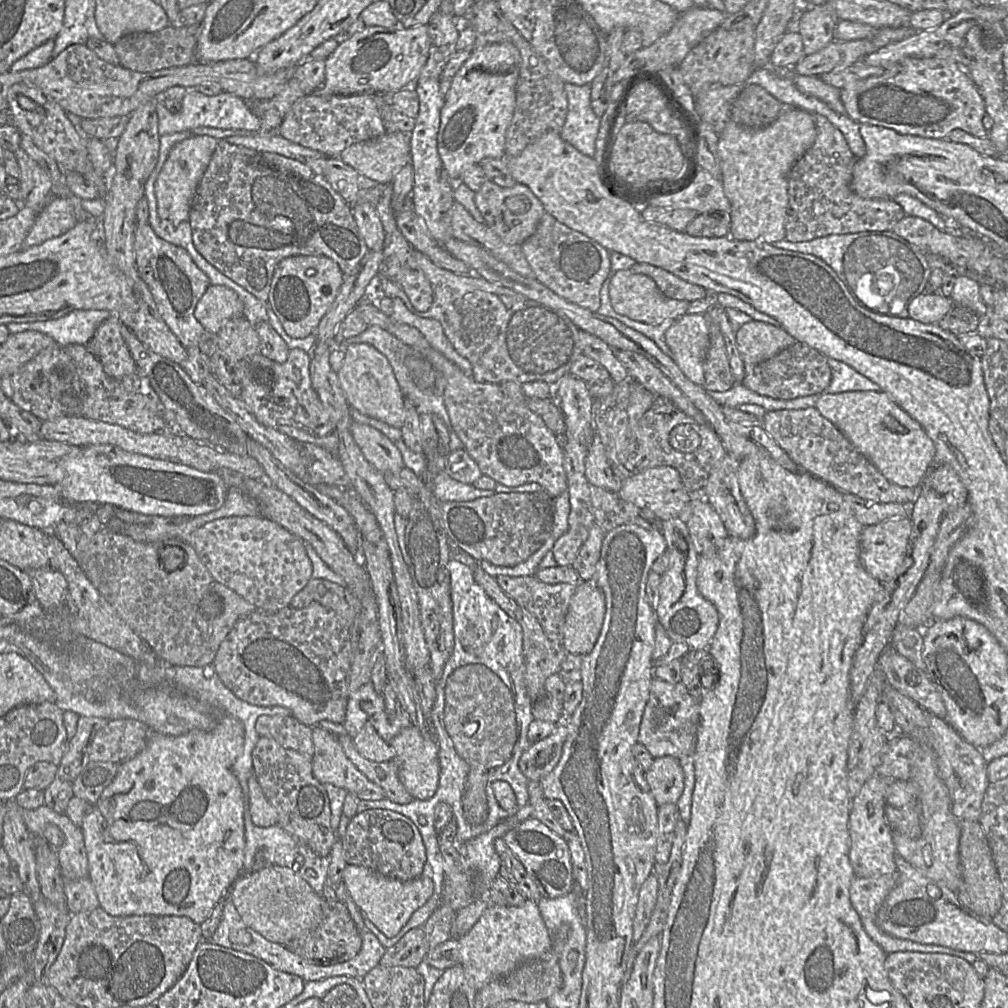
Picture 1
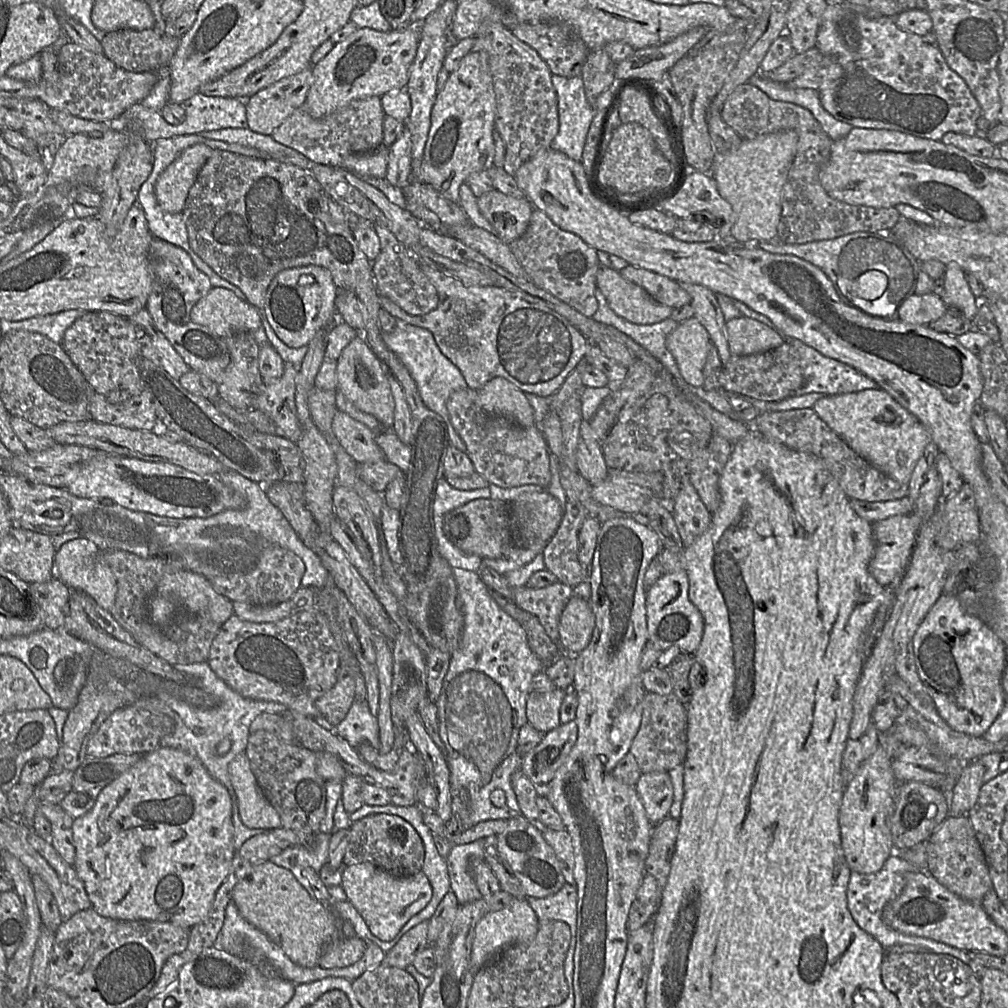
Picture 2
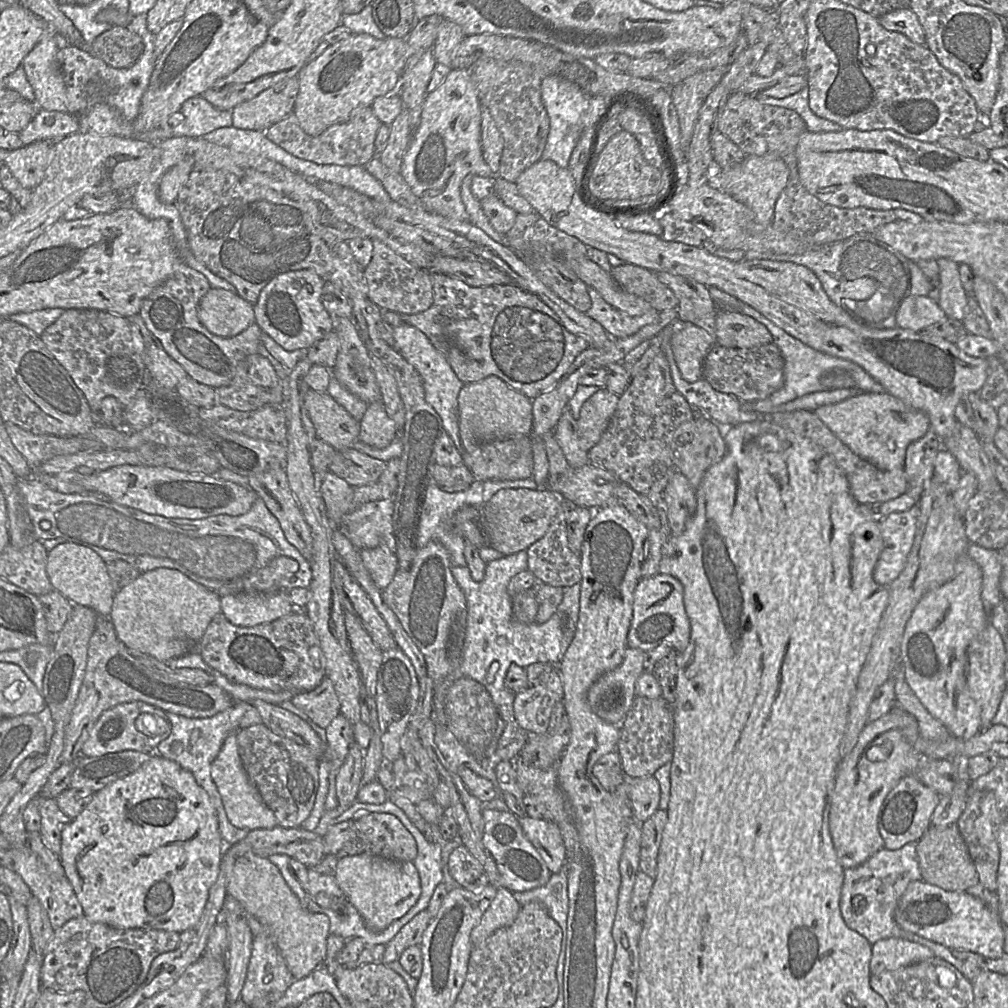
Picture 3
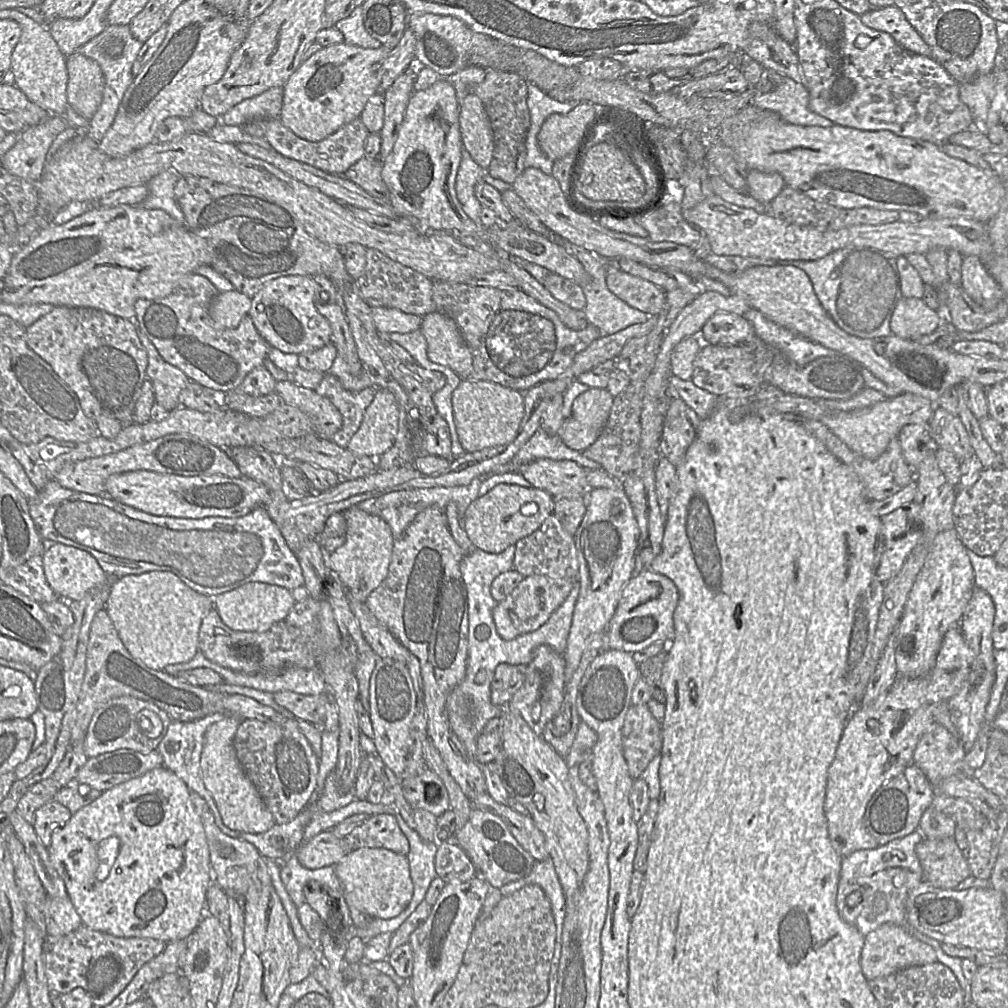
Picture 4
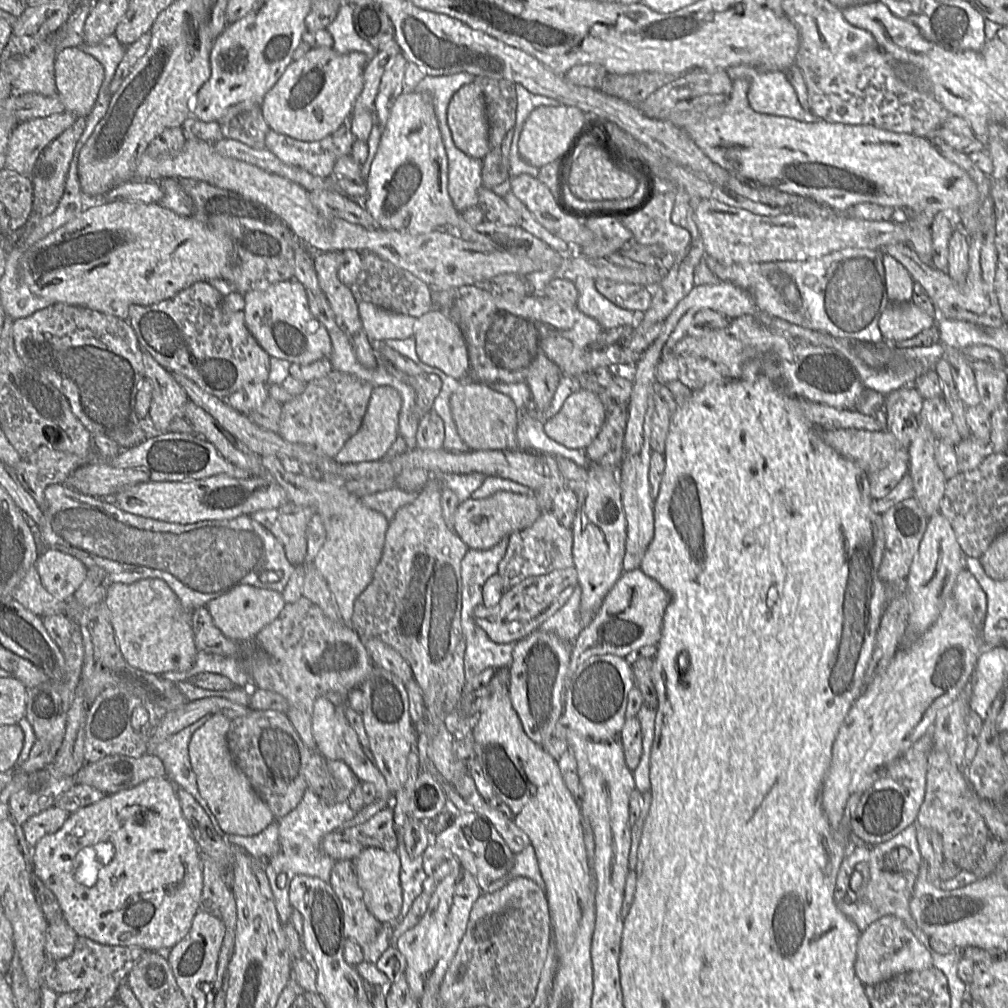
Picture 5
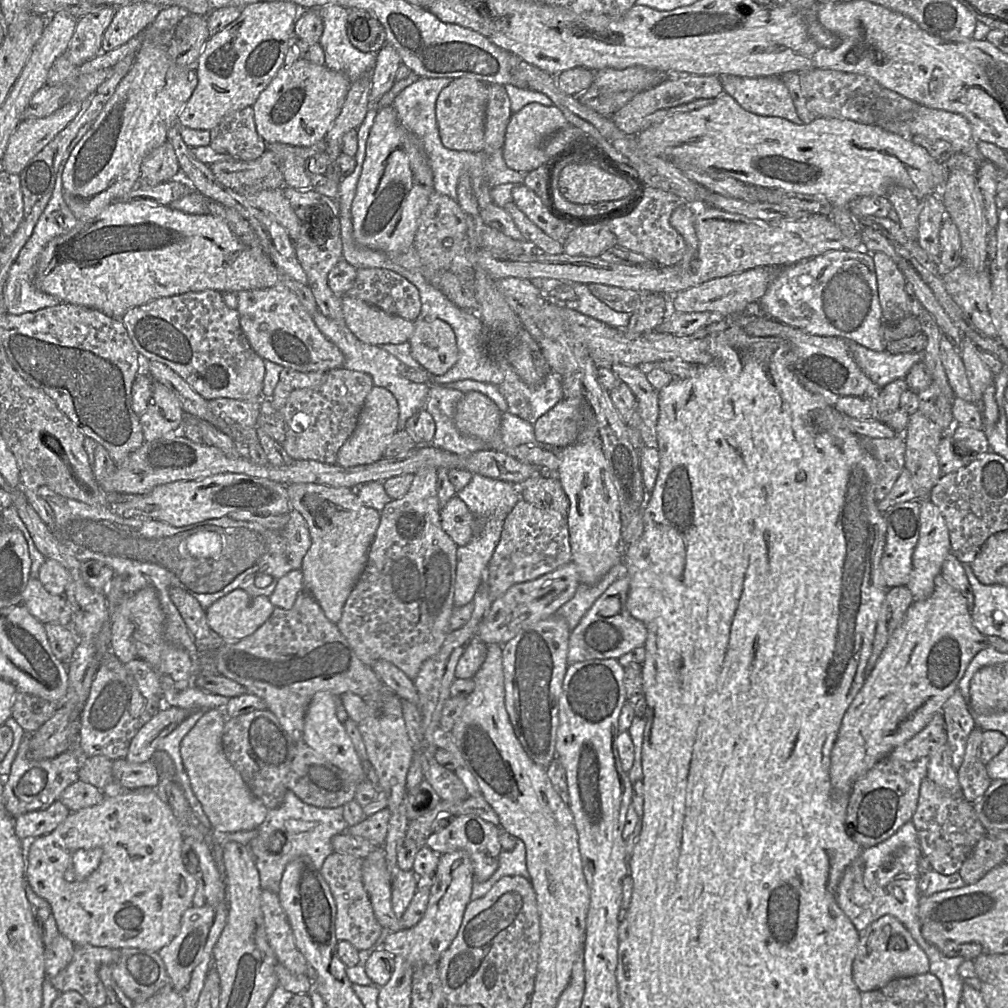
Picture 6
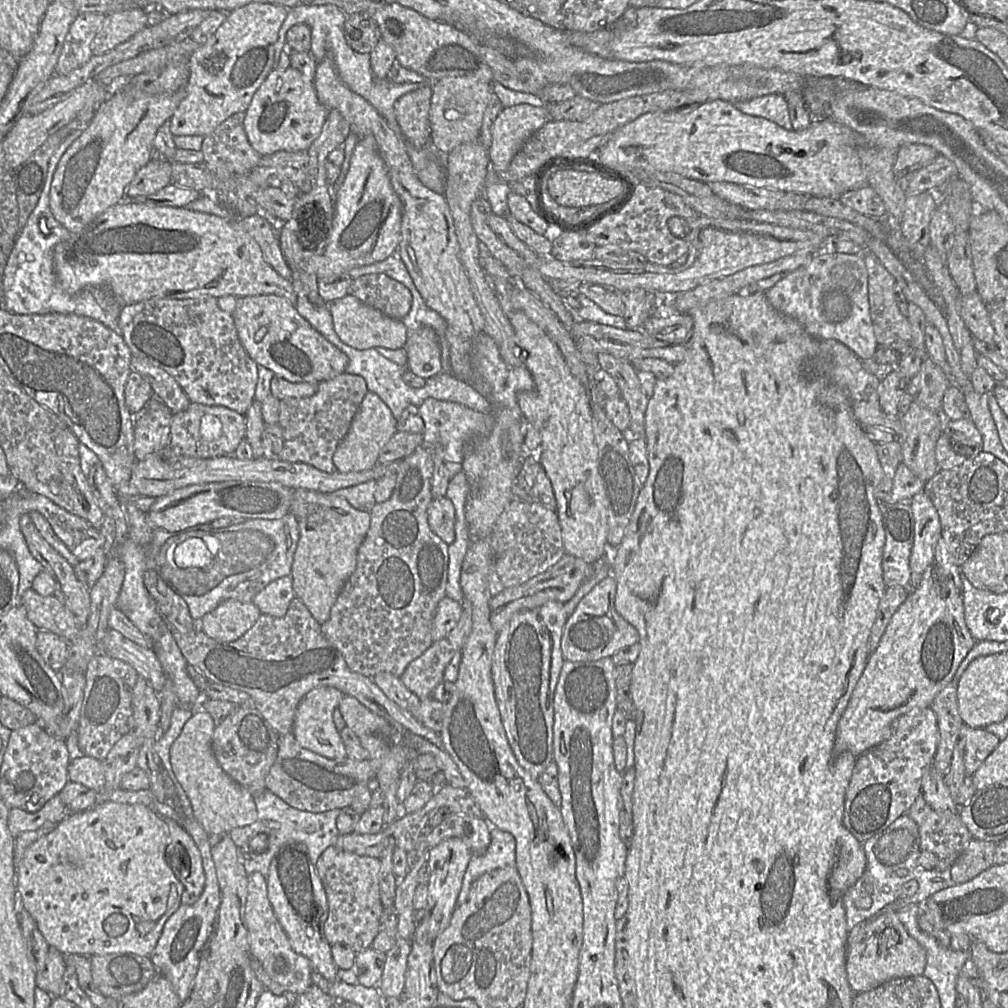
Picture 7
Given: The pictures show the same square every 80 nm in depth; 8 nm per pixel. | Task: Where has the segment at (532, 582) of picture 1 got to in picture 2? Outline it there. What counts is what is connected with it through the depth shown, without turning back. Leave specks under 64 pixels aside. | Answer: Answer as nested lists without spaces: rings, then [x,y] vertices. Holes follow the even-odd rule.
[[[485,566],[480,567],[477,574],[491,591],[534,615],[552,641],[559,641],[560,617],[573,595],[573,587],[560,582],[543,588],[531,588],[527,585],[512,587],[503,575]]]

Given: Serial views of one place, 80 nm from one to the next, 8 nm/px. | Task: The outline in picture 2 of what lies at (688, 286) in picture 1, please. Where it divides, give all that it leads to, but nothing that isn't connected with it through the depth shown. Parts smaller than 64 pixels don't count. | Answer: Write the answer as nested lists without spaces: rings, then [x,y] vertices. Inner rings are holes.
[[[633,265],[624,267],[619,273],[624,279],[642,287],[663,305],[677,309],[690,303],[690,295],[676,280]]]

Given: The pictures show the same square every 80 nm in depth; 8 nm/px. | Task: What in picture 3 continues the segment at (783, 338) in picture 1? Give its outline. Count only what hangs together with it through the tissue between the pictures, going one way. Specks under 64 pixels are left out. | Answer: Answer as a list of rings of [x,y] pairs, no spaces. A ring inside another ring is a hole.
[[[738,310],[719,311],[715,322],[713,345],[727,348],[754,348],[772,344],[767,328]]]

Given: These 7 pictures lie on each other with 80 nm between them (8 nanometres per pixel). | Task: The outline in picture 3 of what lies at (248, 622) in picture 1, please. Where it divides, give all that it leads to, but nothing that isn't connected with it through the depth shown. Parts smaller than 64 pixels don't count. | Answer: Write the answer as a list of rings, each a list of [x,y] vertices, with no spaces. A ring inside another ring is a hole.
[[[305,608],[254,627],[235,626],[223,614],[218,614],[198,643],[198,653],[209,666],[230,680],[273,692],[309,692],[325,678],[325,660]]]

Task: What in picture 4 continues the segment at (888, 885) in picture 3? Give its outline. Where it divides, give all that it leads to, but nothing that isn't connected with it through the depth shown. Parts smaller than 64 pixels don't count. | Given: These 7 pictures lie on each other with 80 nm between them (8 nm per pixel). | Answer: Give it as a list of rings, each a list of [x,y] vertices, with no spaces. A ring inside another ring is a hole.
[[[917,830],[902,838],[894,839],[874,849],[857,850],[842,858],[836,894],[836,908],[843,920],[853,925],[862,935],[867,935],[884,923],[905,928],[912,936],[931,946],[937,961],[951,969],[963,992],[965,1005],[971,1002],[970,982],[964,977],[962,959],[947,955],[941,944],[910,927],[906,920],[906,901],[910,891],[923,879],[923,869],[916,854],[916,846],[922,840]],[[895,876],[897,883],[895,885]]]

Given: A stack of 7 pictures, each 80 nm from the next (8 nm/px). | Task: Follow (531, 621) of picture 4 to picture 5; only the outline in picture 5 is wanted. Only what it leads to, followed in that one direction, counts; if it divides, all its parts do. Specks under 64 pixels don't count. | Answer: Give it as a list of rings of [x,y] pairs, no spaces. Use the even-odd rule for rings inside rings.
[[[575,567],[555,570],[545,575],[527,577],[512,588],[507,589],[496,605],[488,608],[483,605],[477,606],[474,609],[476,624],[485,631],[491,641],[497,644],[517,642],[539,629],[546,620],[564,606],[577,585],[578,575]]]

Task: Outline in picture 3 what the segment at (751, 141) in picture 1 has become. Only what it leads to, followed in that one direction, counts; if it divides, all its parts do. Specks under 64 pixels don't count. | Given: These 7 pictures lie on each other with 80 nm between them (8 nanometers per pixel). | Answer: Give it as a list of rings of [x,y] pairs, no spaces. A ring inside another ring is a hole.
[[[777,154],[761,156],[746,155],[742,162],[730,168],[720,169],[711,162],[711,172],[706,174],[706,182],[725,192],[733,199],[748,206],[755,214],[755,221],[762,227],[772,224],[775,203],[789,178],[786,162]]]

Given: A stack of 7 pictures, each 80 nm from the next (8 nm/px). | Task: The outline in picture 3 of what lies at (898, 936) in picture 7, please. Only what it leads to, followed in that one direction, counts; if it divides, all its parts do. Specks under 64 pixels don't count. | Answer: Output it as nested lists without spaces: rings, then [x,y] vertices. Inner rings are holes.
[[[890,937],[872,944],[869,969],[871,974],[896,970],[934,957],[926,946],[902,938]]]

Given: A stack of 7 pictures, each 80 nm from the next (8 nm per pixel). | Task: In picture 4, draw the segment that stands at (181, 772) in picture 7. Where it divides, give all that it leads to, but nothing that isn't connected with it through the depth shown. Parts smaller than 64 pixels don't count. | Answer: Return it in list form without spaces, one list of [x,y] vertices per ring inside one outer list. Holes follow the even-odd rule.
[[[226,716],[207,729],[200,759],[203,782],[228,828],[241,833],[261,834],[272,828],[276,821],[237,758],[234,738],[239,724],[236,716]]]

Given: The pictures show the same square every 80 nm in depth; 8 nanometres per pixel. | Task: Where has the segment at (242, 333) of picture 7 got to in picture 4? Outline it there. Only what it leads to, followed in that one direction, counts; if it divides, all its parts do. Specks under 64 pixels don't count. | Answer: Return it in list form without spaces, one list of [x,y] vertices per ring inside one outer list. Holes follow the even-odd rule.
[[[282,276],[263,286],[251,299],[248,316],[267,342],[284,353],[301,355],[320,349],[332,342],[332,330],[328,320],[316,308],[318,287],[312,276]]]

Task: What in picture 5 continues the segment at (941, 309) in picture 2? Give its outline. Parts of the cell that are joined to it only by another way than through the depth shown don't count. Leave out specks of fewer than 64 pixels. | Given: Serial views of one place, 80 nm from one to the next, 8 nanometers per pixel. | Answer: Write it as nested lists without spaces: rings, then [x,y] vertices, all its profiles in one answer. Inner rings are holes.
[[[911,301],[890,304],[879,319],[879,329],[888,344],[910,339],[934,326],[936,319]]]

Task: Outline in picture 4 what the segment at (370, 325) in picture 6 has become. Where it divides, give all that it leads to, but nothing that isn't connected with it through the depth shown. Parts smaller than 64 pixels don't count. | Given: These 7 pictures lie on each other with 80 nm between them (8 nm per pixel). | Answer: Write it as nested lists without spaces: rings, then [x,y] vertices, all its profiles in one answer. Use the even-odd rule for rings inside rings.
[[[372,307],[374,325],[379,333],[409,333],[420,329],[421,318],[395,308]]]

